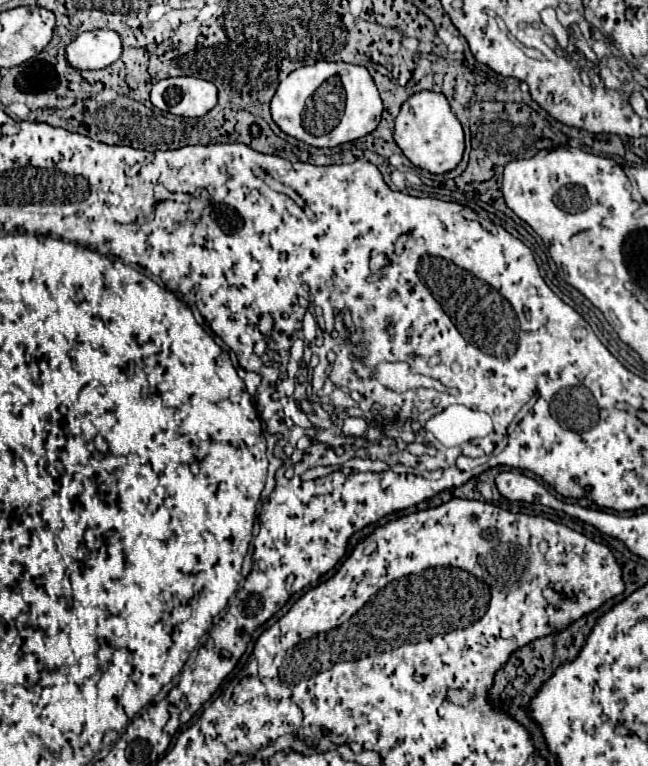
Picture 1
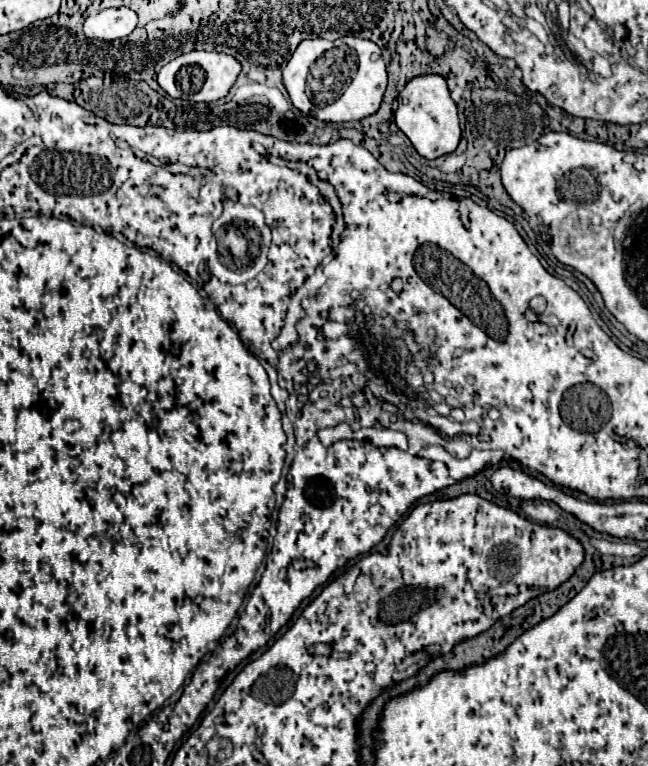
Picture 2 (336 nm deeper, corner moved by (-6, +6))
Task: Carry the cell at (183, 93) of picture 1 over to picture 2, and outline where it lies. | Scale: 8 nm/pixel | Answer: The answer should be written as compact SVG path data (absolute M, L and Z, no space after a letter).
M190 51L168 65L164 65L158 73L158 85L170 95L170 97L180 97L188 101L218 101L228 95L230 87L234 85L236 77L240 75L242 65L226 53L208 53L208 51Z

